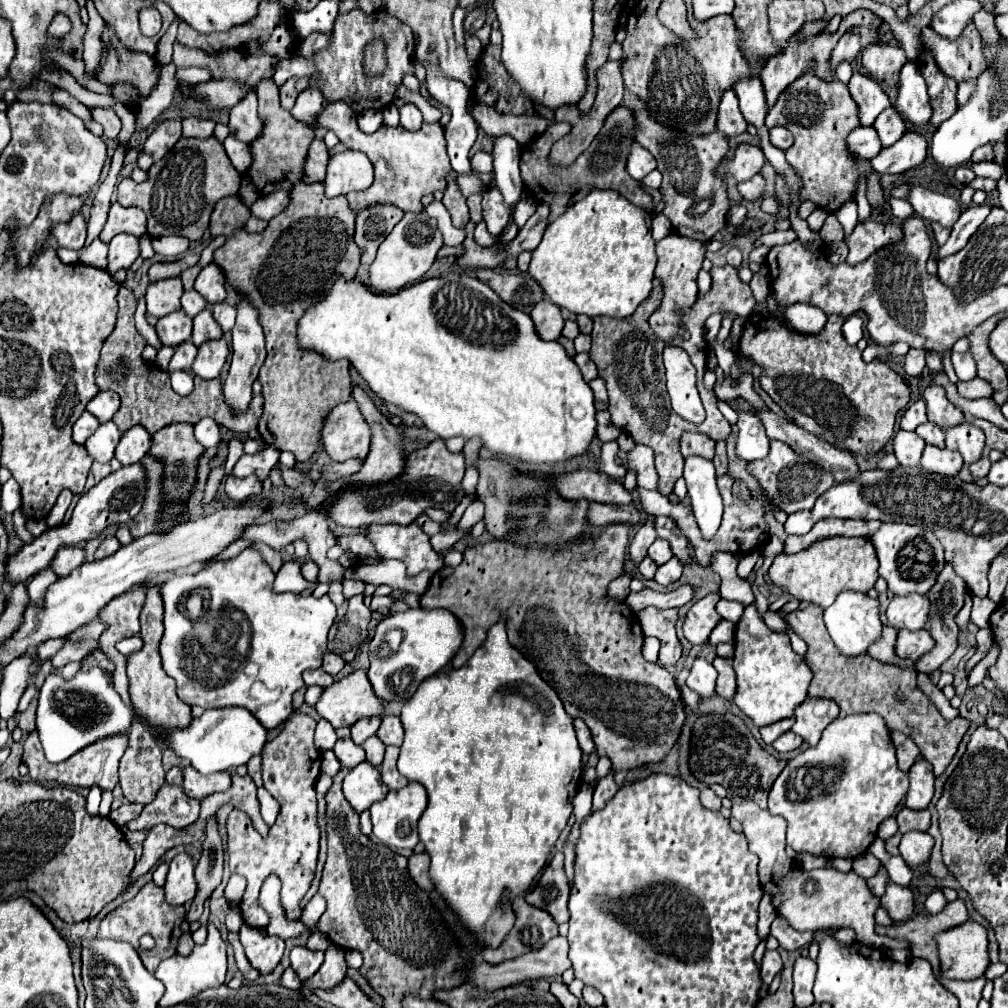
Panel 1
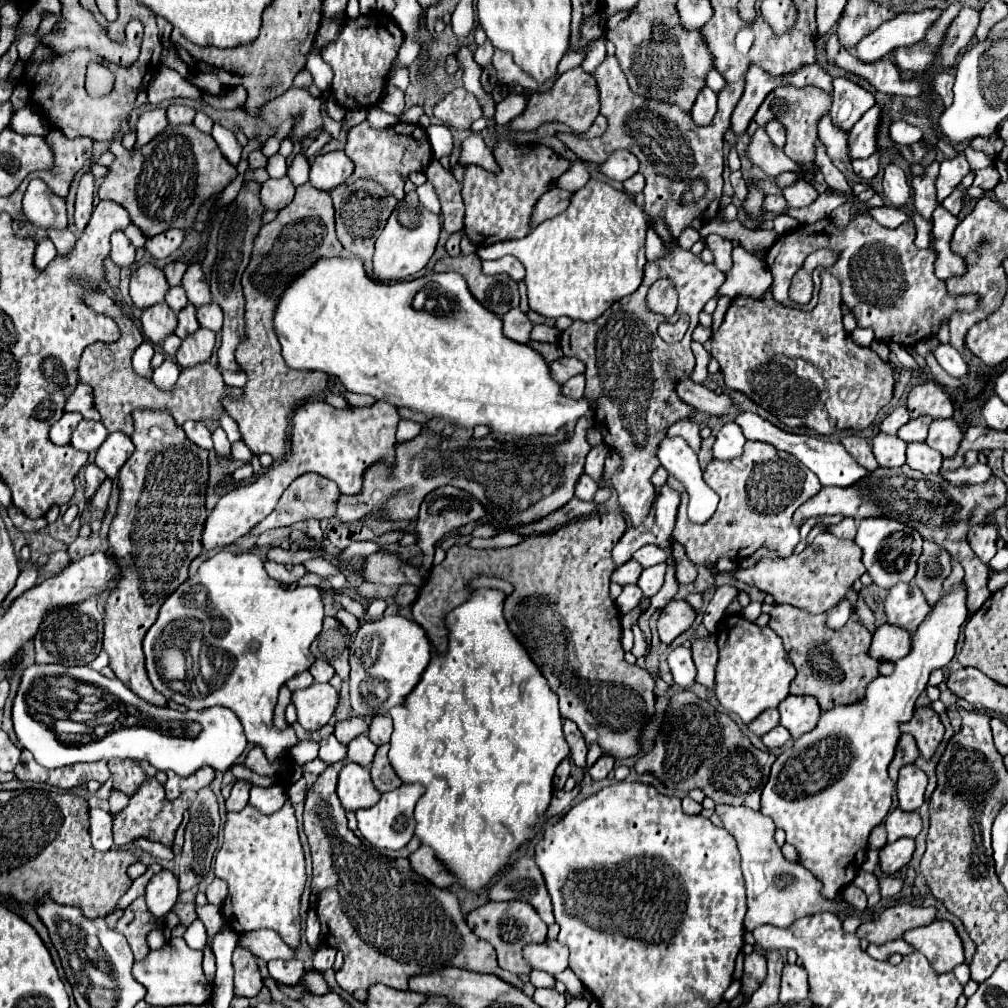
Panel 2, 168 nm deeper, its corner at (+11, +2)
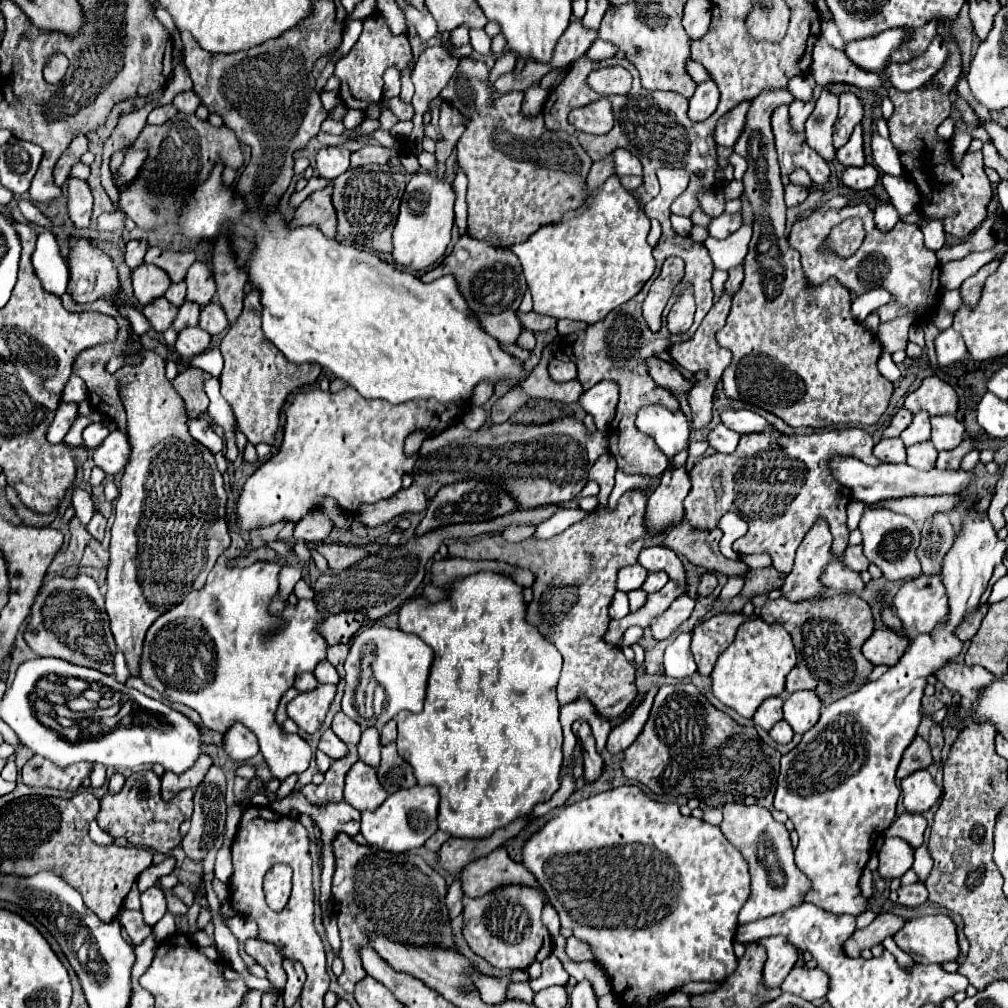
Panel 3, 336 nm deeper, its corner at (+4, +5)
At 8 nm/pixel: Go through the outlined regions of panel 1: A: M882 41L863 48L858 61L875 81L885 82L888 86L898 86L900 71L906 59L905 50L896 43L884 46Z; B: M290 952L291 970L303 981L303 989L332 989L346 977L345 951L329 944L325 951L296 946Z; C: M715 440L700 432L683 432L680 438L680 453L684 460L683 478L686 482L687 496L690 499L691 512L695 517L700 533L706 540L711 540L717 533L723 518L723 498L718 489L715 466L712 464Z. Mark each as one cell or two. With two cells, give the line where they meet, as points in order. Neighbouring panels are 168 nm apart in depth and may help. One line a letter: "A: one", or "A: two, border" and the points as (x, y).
A: one
B: two, border (325, 951), (324, 959), (319, 968), (303, 981)
C: two, border (683, 457), (696, 454), (711, 460)

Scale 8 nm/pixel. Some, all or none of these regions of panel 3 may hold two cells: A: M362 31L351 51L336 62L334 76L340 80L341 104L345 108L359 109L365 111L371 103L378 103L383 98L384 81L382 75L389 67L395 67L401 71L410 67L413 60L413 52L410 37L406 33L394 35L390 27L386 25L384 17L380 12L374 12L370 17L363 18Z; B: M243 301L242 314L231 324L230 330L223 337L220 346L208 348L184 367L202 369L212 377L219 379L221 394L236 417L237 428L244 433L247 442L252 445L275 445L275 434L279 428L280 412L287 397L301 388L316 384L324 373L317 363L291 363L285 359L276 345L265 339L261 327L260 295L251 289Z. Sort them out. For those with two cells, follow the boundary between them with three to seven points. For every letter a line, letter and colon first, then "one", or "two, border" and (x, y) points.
A: one
B: two, border (219, 347), (218, 349), (223, 359), (223, 367), (219, 378)

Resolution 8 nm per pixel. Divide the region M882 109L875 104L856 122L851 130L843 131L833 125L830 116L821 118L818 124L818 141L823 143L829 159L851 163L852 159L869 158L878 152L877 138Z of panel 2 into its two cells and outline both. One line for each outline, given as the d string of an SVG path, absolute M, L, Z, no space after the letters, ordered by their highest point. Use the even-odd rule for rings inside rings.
M876 103L861 116L851 130L848 130L850 159L869 158L878 152L877 135L881 124L881 112L881 106Z
M824 116L819 121L818 141L823 143L829 159L833 162L839 160L842 163L851 163L848 131L840 130L833 125L830 116Z

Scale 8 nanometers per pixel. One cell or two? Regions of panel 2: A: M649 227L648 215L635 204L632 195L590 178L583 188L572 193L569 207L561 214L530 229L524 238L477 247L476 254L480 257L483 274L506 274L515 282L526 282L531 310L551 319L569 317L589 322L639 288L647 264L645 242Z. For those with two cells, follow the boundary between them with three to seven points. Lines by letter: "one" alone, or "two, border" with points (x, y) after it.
A: two, border (480, 259), (496, 258), (510, 254), (522, 265), (524, 279)

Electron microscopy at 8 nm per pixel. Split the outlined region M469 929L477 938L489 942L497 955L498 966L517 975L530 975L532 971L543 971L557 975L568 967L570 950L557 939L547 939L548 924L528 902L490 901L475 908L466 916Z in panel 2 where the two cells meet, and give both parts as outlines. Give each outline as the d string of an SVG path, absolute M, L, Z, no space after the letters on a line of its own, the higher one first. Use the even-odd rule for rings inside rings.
M490 901L470 912L466 916L466 921L469 929L476 934L477 938L493 946L498 966L520 976L530 975L532 970L522 955L522 949L529 943L543 942L548 934L548 924L541 920L533 906L521 901Z
M545 939L541 943L529 943L522 949L522 955L532 971L543 971L557 975L568 967L570 950L557 939Z

